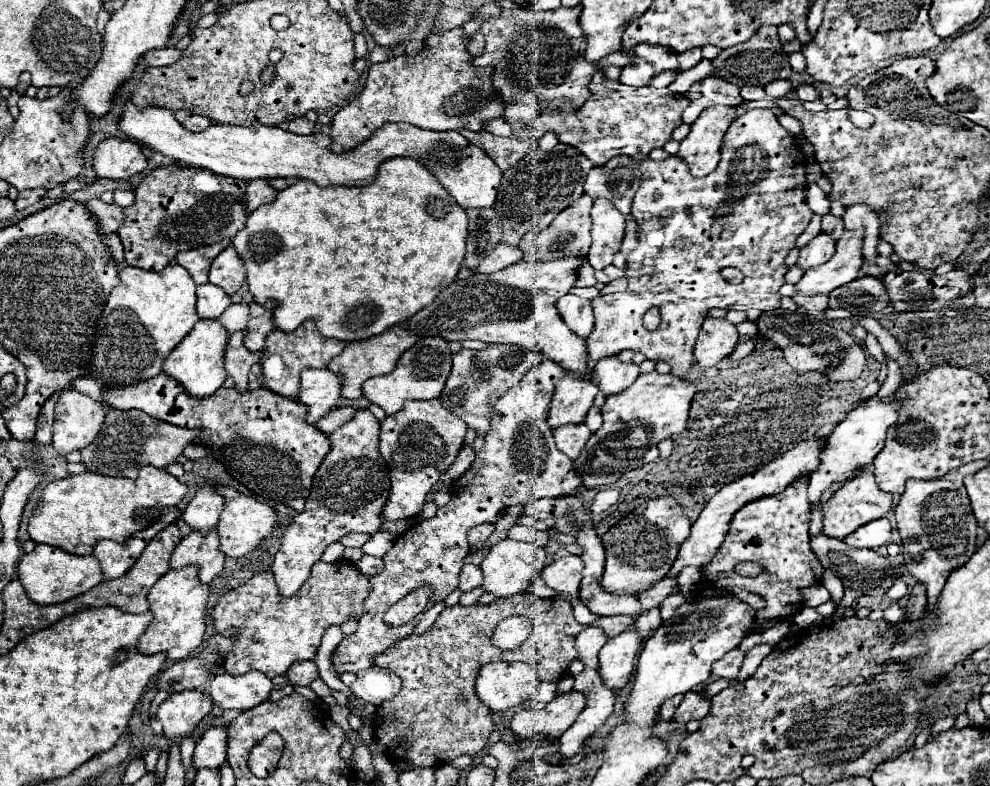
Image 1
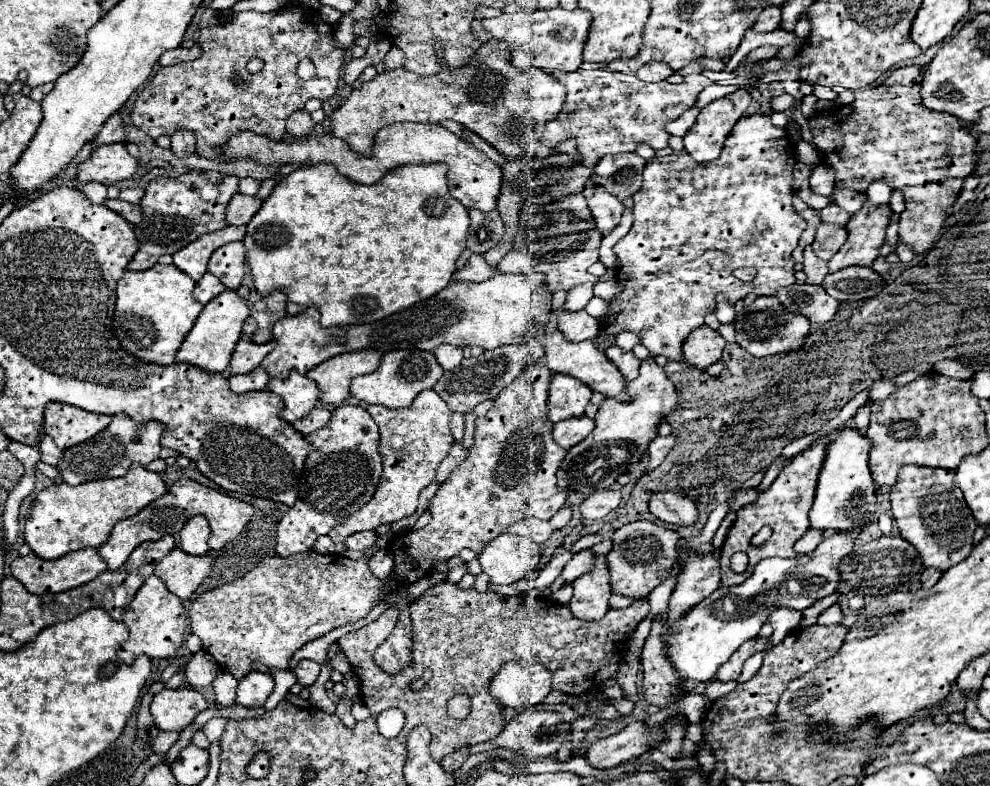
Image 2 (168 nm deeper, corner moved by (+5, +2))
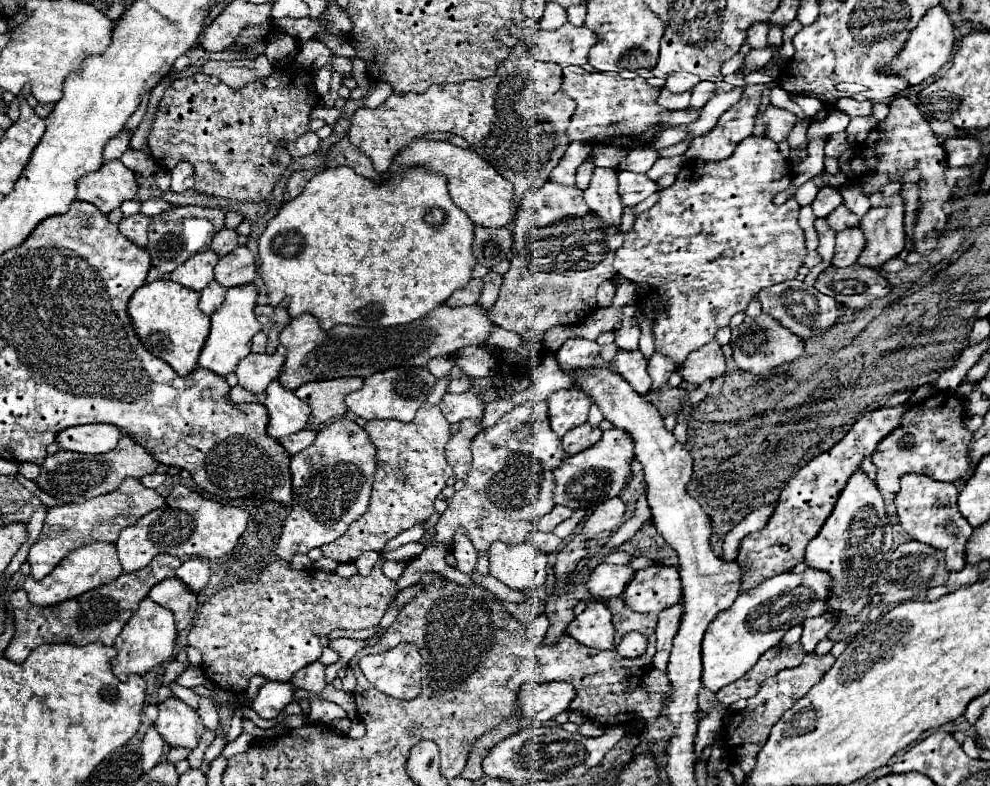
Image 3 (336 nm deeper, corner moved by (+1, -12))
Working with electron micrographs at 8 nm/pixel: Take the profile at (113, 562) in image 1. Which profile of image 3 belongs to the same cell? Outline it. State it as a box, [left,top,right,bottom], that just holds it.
[117,486,249,572]

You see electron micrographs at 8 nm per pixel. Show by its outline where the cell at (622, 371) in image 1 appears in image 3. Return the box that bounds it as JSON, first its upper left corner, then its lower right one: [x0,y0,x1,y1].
[615,350,651,396]

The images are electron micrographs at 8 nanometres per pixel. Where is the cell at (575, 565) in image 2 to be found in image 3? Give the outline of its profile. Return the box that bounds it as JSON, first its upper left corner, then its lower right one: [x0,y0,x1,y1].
[585,564,635,598]

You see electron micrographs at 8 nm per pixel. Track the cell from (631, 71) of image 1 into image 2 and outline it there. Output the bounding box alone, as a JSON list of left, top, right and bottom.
[637,62,675,82]

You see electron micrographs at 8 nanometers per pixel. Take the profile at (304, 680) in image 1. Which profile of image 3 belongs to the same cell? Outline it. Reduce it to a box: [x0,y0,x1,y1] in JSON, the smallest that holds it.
[291,662,327,694]

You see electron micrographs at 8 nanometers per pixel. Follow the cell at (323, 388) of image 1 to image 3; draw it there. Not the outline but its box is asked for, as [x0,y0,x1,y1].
[265,380,311,438]

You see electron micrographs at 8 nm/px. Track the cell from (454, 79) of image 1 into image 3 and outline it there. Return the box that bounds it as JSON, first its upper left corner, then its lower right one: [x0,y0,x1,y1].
[347,46,575,208]

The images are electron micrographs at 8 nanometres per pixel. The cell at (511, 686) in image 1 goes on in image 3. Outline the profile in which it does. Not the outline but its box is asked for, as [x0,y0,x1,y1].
[519,682,575,722]

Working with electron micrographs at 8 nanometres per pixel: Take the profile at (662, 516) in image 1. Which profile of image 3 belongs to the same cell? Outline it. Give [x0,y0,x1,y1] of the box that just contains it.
[621,562,681,614]

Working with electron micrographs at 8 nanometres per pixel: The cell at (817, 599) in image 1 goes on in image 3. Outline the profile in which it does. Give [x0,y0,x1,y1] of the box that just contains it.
[703,568,833,692]

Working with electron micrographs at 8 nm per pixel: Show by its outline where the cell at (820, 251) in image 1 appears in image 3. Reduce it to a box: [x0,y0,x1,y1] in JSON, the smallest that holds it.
[831,228,865,268]

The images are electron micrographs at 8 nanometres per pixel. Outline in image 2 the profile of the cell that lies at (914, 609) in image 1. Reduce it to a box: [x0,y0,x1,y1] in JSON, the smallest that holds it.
[921,568,941,588]

